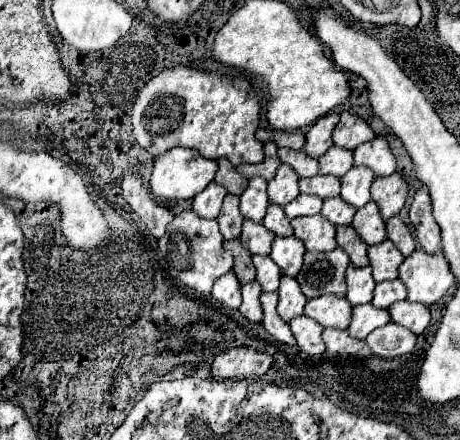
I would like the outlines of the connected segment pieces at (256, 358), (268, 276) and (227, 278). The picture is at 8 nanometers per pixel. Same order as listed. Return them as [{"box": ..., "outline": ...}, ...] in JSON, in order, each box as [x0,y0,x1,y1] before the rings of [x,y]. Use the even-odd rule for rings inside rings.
[{"box":[213,346,273,380],"outline":[[[249,346],[229,348],[215,356],[213,360],[213,376],[221,380],[251,380],[255,376],[263,376],[273,364],[273,356],[259,352]]]},{"box":[253,256,281,292],"outline":[[[253,256],[253,264],[257,268],[257,280],[263,292],[275,292],[279,288],[281,270],[269,256]]]},{"box":[211,270,241,308],"outline":[[[233,270],[229,274],[223,274],[223,278],[219,278],[215,282],[211,296],[227,308],[239,308],[241,306],[241,284],[235,278]]]}]

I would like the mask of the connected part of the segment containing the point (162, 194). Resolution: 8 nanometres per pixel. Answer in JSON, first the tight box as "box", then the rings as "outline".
{"box":[151,148,217,200],"outline":[[[171,148],[167,154],[155,158],[153,174],[151,174],[151,192],[163,200],[187,200],[207,188],[207,184],[215,178],[217,162],[203,158],[197,150],[191,148]]]}

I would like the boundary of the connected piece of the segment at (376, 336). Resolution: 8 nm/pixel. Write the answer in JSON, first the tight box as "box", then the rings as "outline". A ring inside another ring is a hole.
{"box":[365,322,417,358],"outline":[[[389,322],[389,324],[373,330],[365,342],[369,344],[369,348],[373,350],[375,356],[395,358],[395,356],[403,356],[403,354],[411,352],[415,346],[415,340],[417,340],[417,336],[411,330]]]}

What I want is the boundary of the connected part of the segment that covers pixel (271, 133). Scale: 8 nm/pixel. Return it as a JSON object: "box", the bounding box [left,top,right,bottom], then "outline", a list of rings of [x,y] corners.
{"box":[257,130,305,150],"outline":[[[259,130],[257,138],[265,142],[275,142],[277,146],[285,146],[291,150],[301,150],[305,144],[303,132],[281,132],[281,130]]]}

